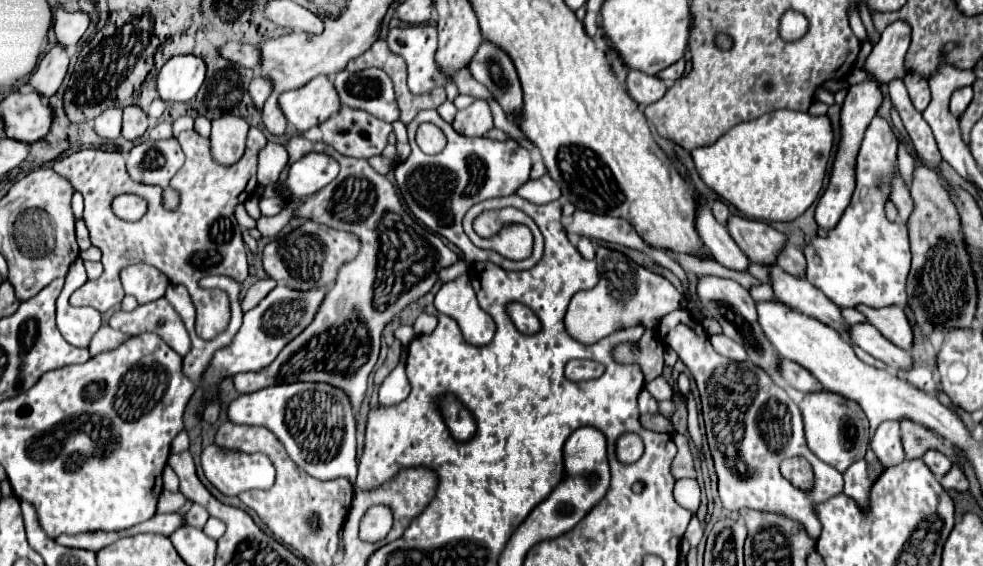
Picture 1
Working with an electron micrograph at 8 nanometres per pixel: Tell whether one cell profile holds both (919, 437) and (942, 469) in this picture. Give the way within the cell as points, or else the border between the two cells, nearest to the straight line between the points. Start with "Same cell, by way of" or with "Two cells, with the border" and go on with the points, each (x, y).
Two cells, with the border (923, 459), (923, 456), (929, 450), (938, 450), (939, 452), (942, 452), (945, 456), (947, 456), (947, 458), (950, 458), (954, 465)

